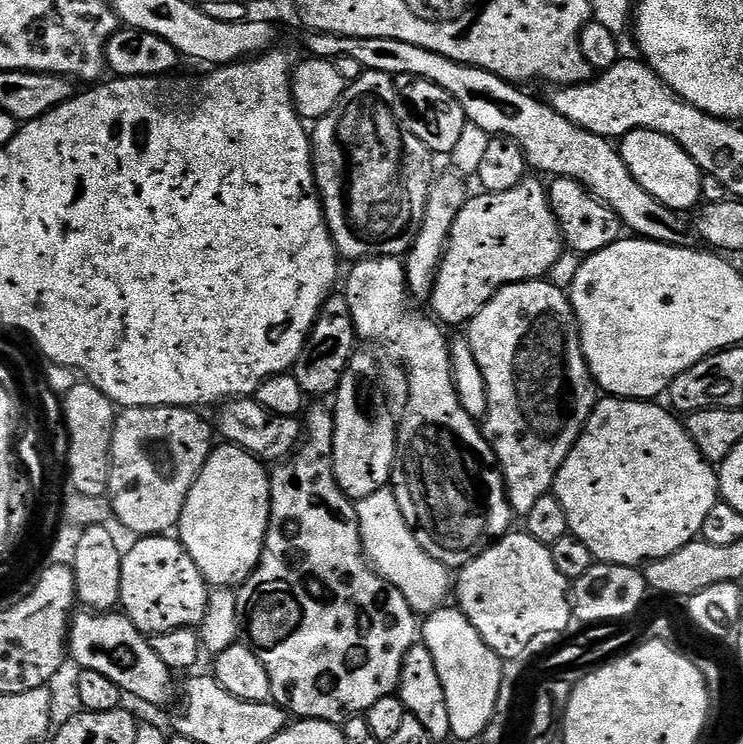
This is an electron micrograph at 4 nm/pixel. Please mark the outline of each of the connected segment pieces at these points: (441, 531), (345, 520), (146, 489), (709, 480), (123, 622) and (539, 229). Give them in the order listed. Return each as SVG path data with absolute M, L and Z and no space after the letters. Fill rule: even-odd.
M370 256L367 260L355 261L349 268L352 269L349 272L347 269L346 279L343 281L344 288L342 284L342 294L350 306L350 314L354 318L357 337L361 341L377 340L378 343L385 344L389 354L394 359L401 360L405 370L408 371L408 401L405 402L404 408L402 404L402 411L399 413L400 427L396 429L396 461L392 467L391 490L398 498L398 506L402 510L402 518L406 518L406 526L410 526L414 538L418 538L418 546L422 546L422 550L426 550L426 554L430 554L430 558L442 562L449 570L459 570L474 558L478 558L478 554L482 554L497 540L509 535L510 529L513 527L511 524L512 520L514 521L514 513L508 501L508 492L504 488L504 476L500 473L500 464L496 461L496 455L492 447L489 446L488 439L484 437L481 425L472 420L470 414L466 414L466 410L462 410L462 402L458 402L458 394L452 377L452 350L449 337L444 337L445 329L435 319L429 318L427 315L424 317L422 313L412 309L411 302L413 303L413 301L410 299L408 290L408 269L405 261L398 256Z
M323 403L316 404L307 409L302 420L302 443L287 460L277 463L270 472L270 518L268 529L264 539L264 549L260 555L260 561L252 576L247 582L239 585L236 592L236 613L240 623L240 631L253 654L266 666L266 674L270 678L272 687L271 699L284 709L285 713L302 720L325 720L331 724L340 726L345 720L351 720L353 716L366 714L374 702L381 698L393 695L400 687L400 675L406 654L418 642L418 616L412 611L410 602L402 598L402 594L392 584L387 584L376 573L376 569L368 563L368 557L364 555L364 540L360 537L360 519L356 513L356 504L349 500L347 494L338 486L334 466L332 465L332 447L334 446L334 415L323 408Z
M126 408L117 415L106 495L112 502L114 517L137 537L162 536L179 525L186 498L214 447L213 425L209 421L207 424L200 414L190 408Z
M601 399L590 414L590 418L586 422L578 442L570 450L566 462L562 462L562 466L558 470L554 494L558 498L558 502L562 502L562 510L566 510L566 522L568 523L569 533L577 536L586 546L586 550L590 550L593 561L601 564L644 566L658 558L666 558L670 554L674 554L674 550L682 550L682 546L686 546L700 536L702 526L706 522L706 514L710 514L710 510L714 510L714 506L718 502L720 481L717 469L705 460L702 453L698 450L698 446L694 446L687 427L681 421L679 424L675 420L677 417L667 407L665 407L666 409L659 408L658 405L659 403L647 400Z
M80 610L73 615L68 630L68 656L77 664L77 669L106 674L110 682L120 687L121 693L133 696L144 704L160 708L172 700L172 669L154 654L152 641L140 632L123 614Z
M525 178L514 190L501 192L481 191L480 196L469 195L468 201L460 207L456 215L452 233L448 239L448 249L444 261L436 272L436 281L432 283L431 315L441 325L467 325L475 318L478 310L490 302L490 298L498 290L508 284L517 284L523 280L538 280L547 277L549 270L558 262L558 258L566 251L564 235L560 232L560 223L554 214L552 204L548 200L547 187L533 178Z

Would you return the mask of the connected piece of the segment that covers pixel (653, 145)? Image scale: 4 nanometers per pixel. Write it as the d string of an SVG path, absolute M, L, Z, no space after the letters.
M634 130L622 137L618 147L620 156L626 162L630 174L634 174L638 186L642 186L646 194L662 202L662 206L671 208L674 212L688 214L701 203L704 176L694 158L690 158L690 154L686 154L686 150L678 146L678 142L654 130Z

